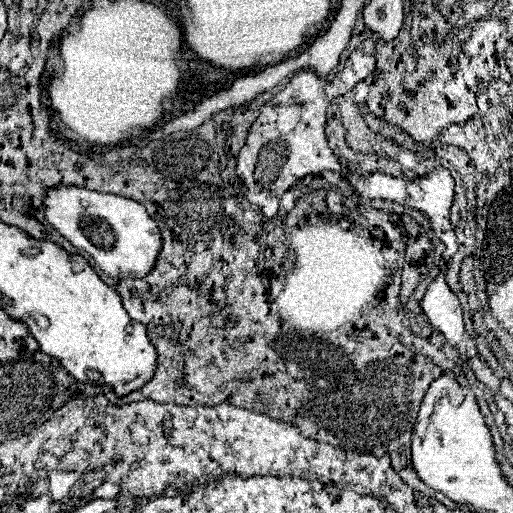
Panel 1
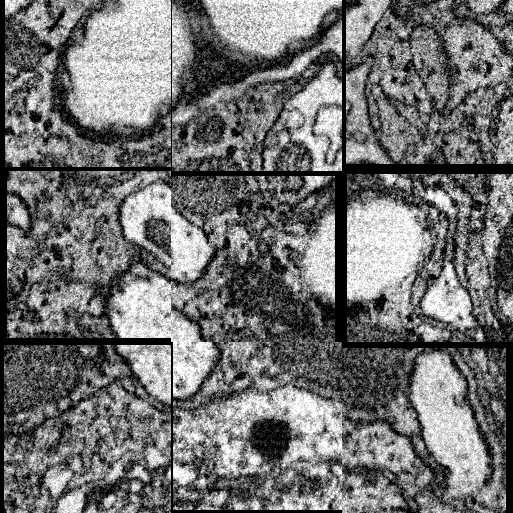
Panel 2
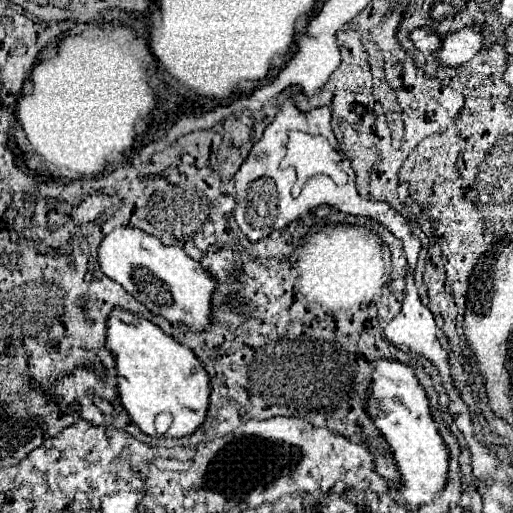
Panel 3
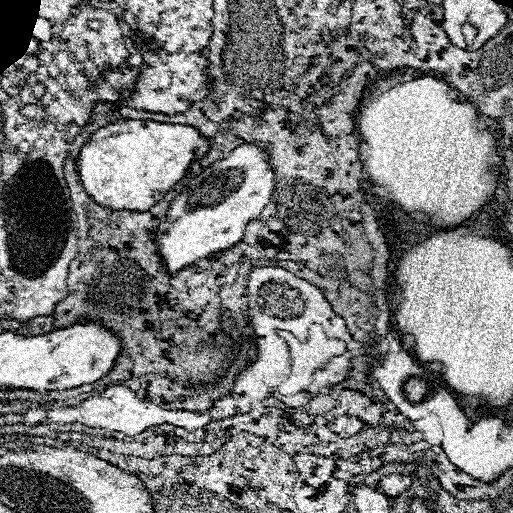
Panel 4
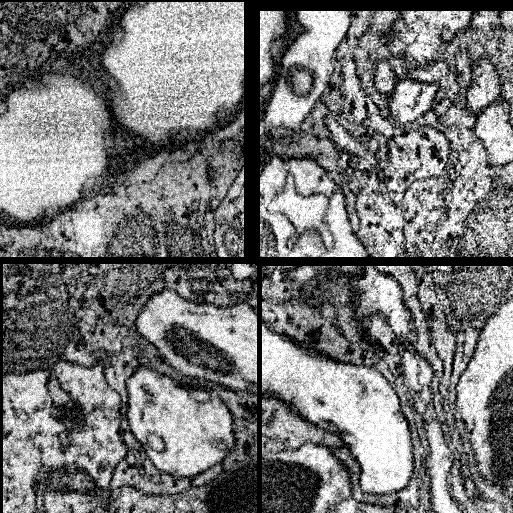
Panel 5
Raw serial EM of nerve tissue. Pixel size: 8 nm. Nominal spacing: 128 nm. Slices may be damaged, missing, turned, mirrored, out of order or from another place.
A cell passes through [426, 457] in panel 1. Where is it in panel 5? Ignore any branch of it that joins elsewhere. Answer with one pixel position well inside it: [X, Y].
[232, 347]

